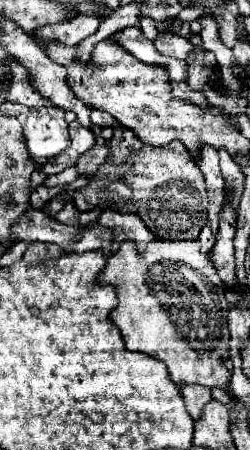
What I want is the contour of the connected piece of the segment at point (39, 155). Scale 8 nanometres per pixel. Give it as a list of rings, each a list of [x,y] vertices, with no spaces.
[[[56,106],[28,108],[28,112],[22,114],[22,128],[28,154],[34,162],[50,160],[70,146],[64,110]]]

